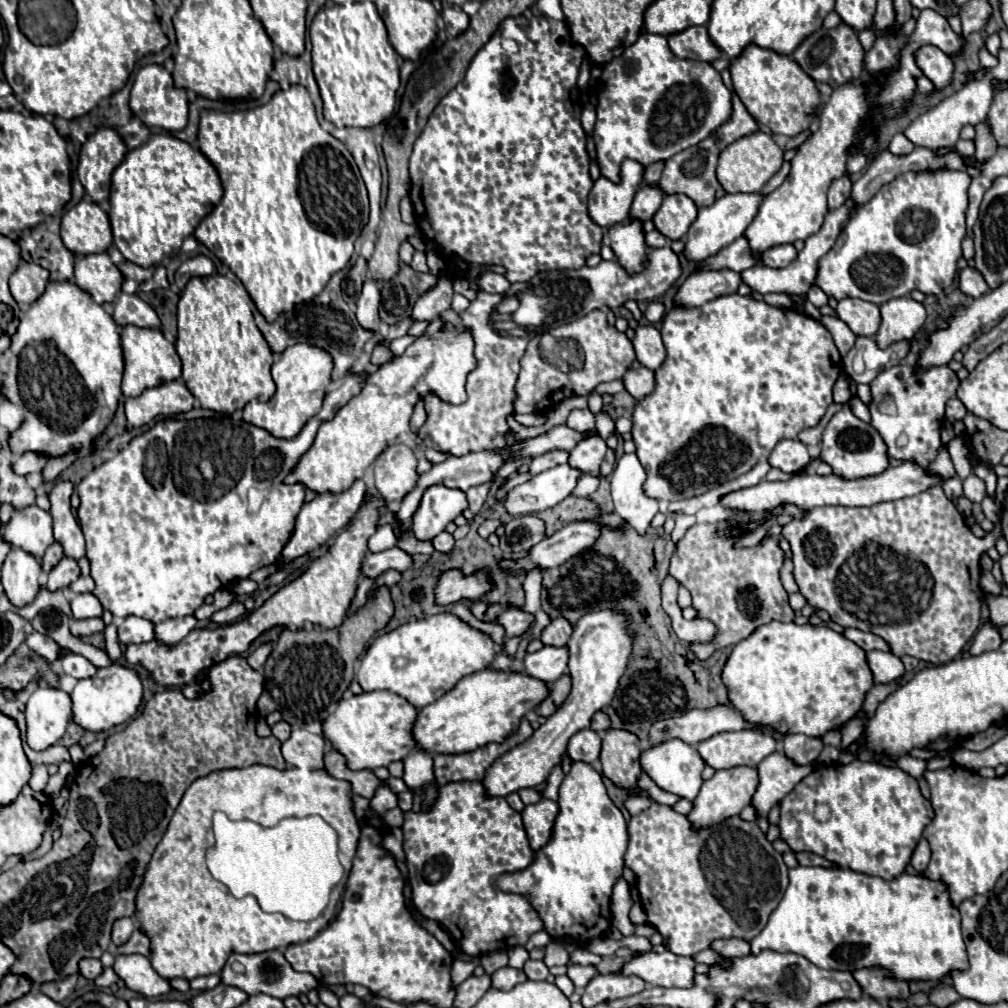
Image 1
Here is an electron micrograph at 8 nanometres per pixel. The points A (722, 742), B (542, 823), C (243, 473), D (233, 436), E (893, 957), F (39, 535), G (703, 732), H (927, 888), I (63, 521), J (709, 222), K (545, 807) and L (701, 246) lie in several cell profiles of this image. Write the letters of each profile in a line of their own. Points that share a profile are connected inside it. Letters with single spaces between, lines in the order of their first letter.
A
B K
C D
E H
F
G
I
J L

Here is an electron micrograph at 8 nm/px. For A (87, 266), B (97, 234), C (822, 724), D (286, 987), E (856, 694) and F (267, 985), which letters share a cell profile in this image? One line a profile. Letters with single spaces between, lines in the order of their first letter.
A
B
C E
D F

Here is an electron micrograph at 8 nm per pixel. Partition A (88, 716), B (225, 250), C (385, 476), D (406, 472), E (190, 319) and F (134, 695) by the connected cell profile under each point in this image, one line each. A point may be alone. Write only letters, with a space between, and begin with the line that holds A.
A F
B
C D
E

